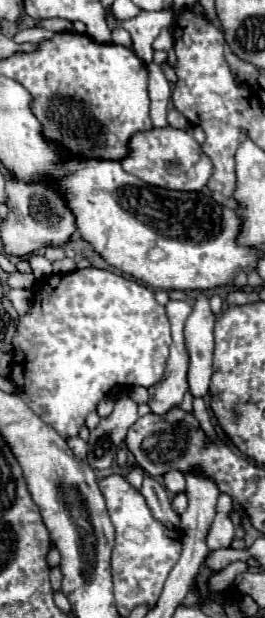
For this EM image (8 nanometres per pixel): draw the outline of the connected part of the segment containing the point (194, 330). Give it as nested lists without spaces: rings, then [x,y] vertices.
[[[200,295],[186,321],[186,349],[190,351],[188,385],[194,397],[206,397],[210,387],[212,351],[214,351],[214,313],[210,311],[208,297]]]

